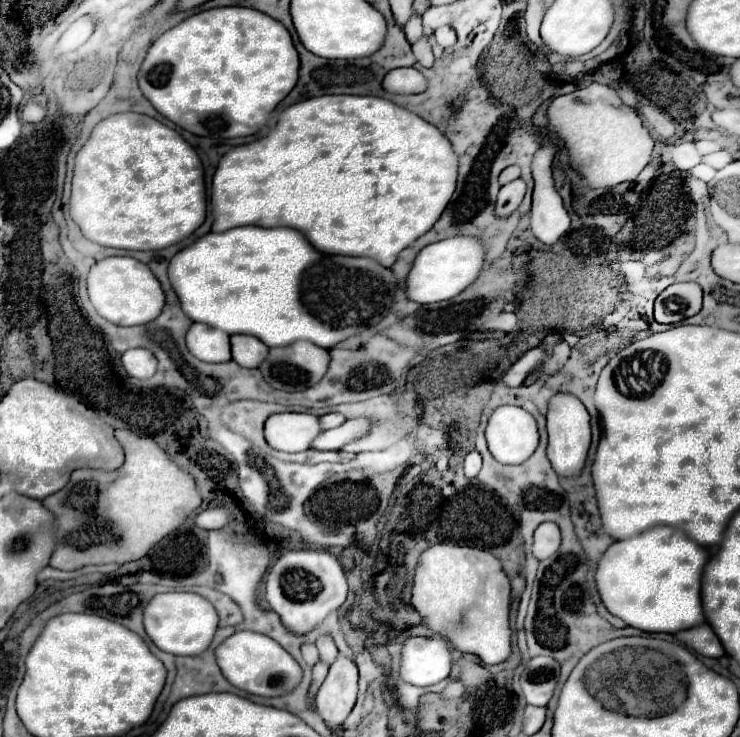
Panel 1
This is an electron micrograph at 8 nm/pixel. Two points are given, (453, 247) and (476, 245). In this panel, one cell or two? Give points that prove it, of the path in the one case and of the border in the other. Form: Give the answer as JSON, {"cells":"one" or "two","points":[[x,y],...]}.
{"cells":"one","points":[[465,250]]}

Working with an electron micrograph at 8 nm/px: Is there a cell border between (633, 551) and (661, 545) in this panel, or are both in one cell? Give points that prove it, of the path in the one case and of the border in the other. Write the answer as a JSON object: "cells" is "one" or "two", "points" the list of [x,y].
{"cells":"one","points":[[640,549]]}

